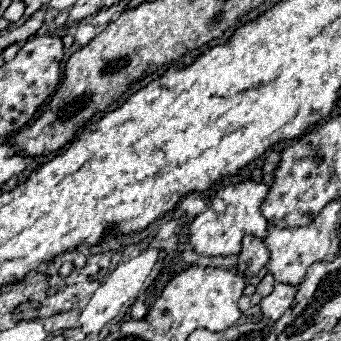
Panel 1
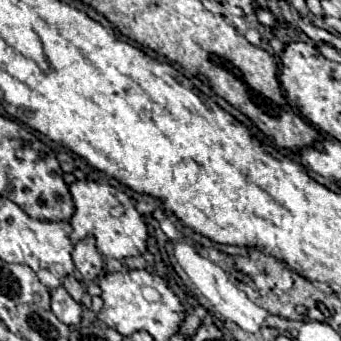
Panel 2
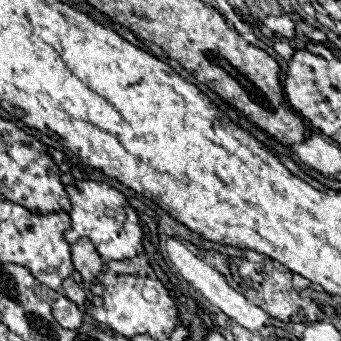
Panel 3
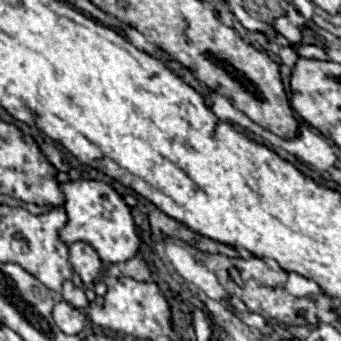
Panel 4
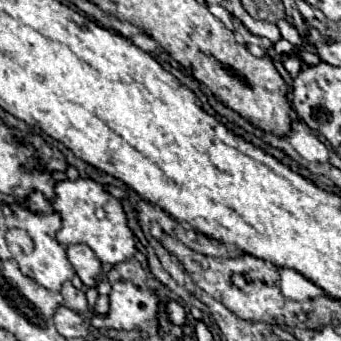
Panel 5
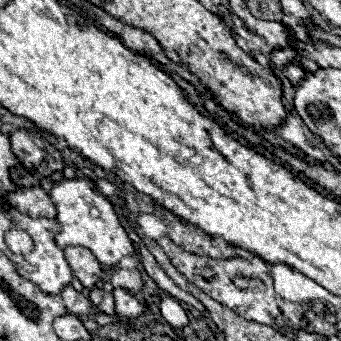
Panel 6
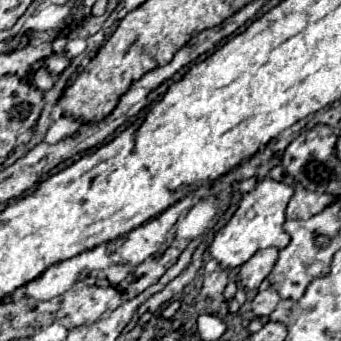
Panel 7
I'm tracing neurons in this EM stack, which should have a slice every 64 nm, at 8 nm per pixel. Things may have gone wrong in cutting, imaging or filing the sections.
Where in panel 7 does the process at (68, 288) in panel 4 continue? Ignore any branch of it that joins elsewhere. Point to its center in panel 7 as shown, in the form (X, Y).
(264, 303)

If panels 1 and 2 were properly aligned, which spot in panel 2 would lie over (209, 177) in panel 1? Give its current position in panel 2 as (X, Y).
(131, 177)

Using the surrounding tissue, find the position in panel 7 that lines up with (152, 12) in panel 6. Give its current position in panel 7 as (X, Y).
(188, 12)

